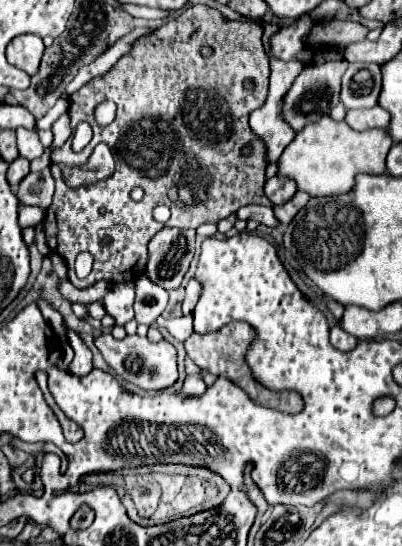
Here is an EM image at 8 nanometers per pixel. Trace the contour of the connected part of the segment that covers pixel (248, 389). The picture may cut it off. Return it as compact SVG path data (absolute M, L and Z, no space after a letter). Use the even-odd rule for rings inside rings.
M232 322L232 324L226 324L224 328L216 330L216 332L210 332L210 334L192 334L186 342L184 342L184 348L186 348L186 354L194 360L194 364L202 370L202 372L210 372L214 376L226 376L228 380L232 380L234 384L240 384L240 388L260 406L268 406L268 408L274 408L274 410L280 410L280 412L286 412L286 414L298 414L302 412L304 408L304 400L300 394L296 392L270 392L266 390L264 386L260 386L252 374L248 372L248 366L244 364L244 354L248 350L248 344L254 340L254 330L246 324L246 322Z

